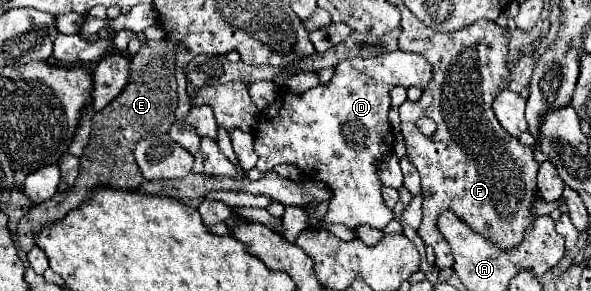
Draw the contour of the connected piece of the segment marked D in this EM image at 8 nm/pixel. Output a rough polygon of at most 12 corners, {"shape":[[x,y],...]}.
{"shape":[[402,50],[348,58],[280,90],[252,132],[256,168],[332,188],[326,224],[386,228],[376,160],[390,90],[432,68]]}

